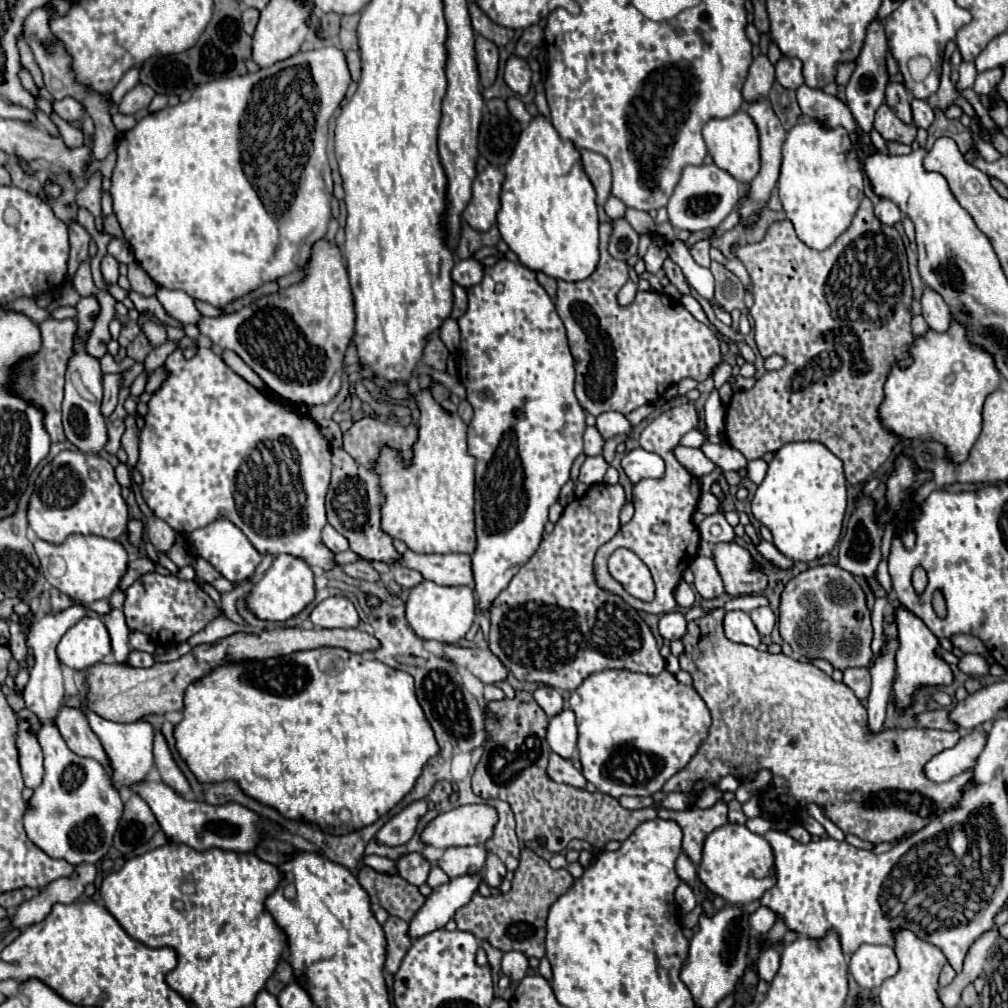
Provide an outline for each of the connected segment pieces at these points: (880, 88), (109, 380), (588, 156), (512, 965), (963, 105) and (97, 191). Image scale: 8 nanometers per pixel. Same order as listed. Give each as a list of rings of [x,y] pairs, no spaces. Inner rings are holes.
[[[871,22],[869,30],[867,30],[867,38],[863,44],[863,50],[857,58],[857,68],[845,88],[847,92],[847,106],[855,118],[855,122],[861,126],[861,130],[865,134],[871,134],[873,130],[873,122],[875,122],[875,112],[877,108],[885,102],[885,86],[889,82],[889,74],[885,68],[885,50],[887,50],[887,38],[885,38],[885,30],[881,26],[881,22]]]
[[[105,374],[103,376],[103,400],[101,400],[101,414],[109,418],[117,406],[119,396],[119,376],[117,374]]]
[[[581,150],[581,164],[585,174],[589,176],[591,184],[595,186],[597,192],[597,206],[603,206],[607,196],[611,194],[611,166],[605,156],[591,152],[591,150]]]
[[[505,952],[503,954],[503,962],[501,962],[501,972],[505,976],[509,976],[513,982],[519,982],[525,978],[529,968],[527,956],[521,952]]]
[[[944,60],[941,64],[941,86],[937,90],[937,108],[941,112],[945,112],[949,106],[959,106],[963,112],[967,112],[971,118],[975,118],[973,110],[971,110],[971,104],[959,96],[959,92],[955,90],[955,84],[951,82],[950,74],[952,72],[951,64],[948,60]]]
[[[95,172],[87,186],[77,192],[77,204],[87,208],[95,216],[97,232],[103,232],[103,214],[101,214],[101,172]]]

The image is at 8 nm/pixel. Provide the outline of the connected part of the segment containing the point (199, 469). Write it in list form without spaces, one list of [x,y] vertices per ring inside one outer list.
[[[201,346],[197,356],[193,356],[191,360],[183,360],[183,352],[175,350],[173,354],[169,354],[165,366],[171,372],[171,376],[163,382],[161,390],[155,392],[153,398],[149,400],[149,412],[145,414],[145,428],[139,436],[137,470],[143,476],[143,488],[141,488],[143,498],[145,498],[147,506],[153,510],[153,514],[159,516],[161,520],[165,520],[177,534],[189,534],[197,528],[211,524],[217,518],[225,518],[225,520],[233,522],[249,538],[249,542],[253,544],[253,548],[259,554],[271,554],[271,556],[289,554],[289,556],[305,560],[311,568],[315,568],[315,566],[319,566],[321,570],[333,568],[333,552],[327,550],[327,546],[321,542],[321,528],[327,524],[325,494],[327,494],[329,478],[331,478],[331,448],[329,448],[327,440],[319,434],[319,428],[313,424],[313,420],[307,416],[297,416],[295,412],[287,410],[285,406],[275,404],[269,398],[265,398],[255,386],[251,386],[239,374],[229,370],[229,366],[225,366],[225,362],[211,348]]]

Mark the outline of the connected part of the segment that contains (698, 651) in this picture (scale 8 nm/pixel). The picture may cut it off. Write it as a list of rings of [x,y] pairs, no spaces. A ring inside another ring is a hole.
[[[719,608],[719,610],[713,610],[709,616],[705,618],[699,618],[695,622],[689,622],[689,634],[685,634],[683,638],[683,644],[685,644],[685,652],[681,654],[679,662],[681,662],[681,668],[687,670],[691,676],[693,676],[693,686],[695,690],[701,694],[701,698],[705,700],[705,704],[709,706],[711,710],[711,716],[713,716],[713,724],[711,724],[711,730],[709,730],[709,738],[701,744],[701,748],[697,750],[697,754],[691,758],[691,762],[679,770],[665,786],[663,786],[663,792],[699,792],[701,788],[707,788],[707,786],[715,786],[715,782],[719,782],[719,778],[723,778],[725,774],[733,774],[735,778],[743,780],[743,778],[753,778],[761,768],[771,768],[773,772],[773,782],[771,782],[771,788],[767,788],[763,794],[761,794],[761,810],[763,812],[769,812],[771,818],[779,818],[783,812],[789,812],[795,808],[795,800],[799,802],[799,806],[805,806],[809,804],[811,800],[819,806],[825,808],[825,816],[829,816],[829,820],[833,824],[837,824],[845,834],[855,834],[859,836],[861,840],[869,840],[873,844],[881,844],[881,842],[893,842],[897,838],[901,838],[905,832],[915,832],[915,830],[921,830],[925,824],[929,824],[935,816],[951,810],[951,808],[957,808],[959,802],[961,802],[961,796],[965,792],[965,786],[967,784],[975,784],[973,780],[973,770],[965,770],[963,774],[959,776],[953,776],[951,780],[943,782],[943,784],[937,784],[933,780],[929,780],[925,776],[925,764],[937,756],[939,752],[947,750],[947,748],[953,748],[961,734],[959,732],[945,732],[945,730],[929,730],[929,728],[909,728],[909,730],[883,730],[881,734],[871,734],[865,726],[865,708],[861,706],[861,702],[855,698],[855,694],[843,684],[843,682],[835,682],[831,676],[823,674],[819,668],[815,668],[813,664],[809,662],[799,662],[795,660],[793,656],[785,656],[785,654],[769,654],[769,652],[759,652],[757,648],[751,648],[751,646],[741,646],[741,644],[733,644],[725,638],[723,634],[723,619],[725,612]],[[923,800],[937,800],[933,802],[935,806],[931,808],[925,808],[923,810]]]

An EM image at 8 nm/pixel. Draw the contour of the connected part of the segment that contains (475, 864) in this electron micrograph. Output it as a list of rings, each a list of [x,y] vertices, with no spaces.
[[[459,846],[459,848],[447,848],[443,856],[437,860],[437,866],[449,876],[461,876],[473,870],[481,870],[485,866],[487,850],[485,846]]]

